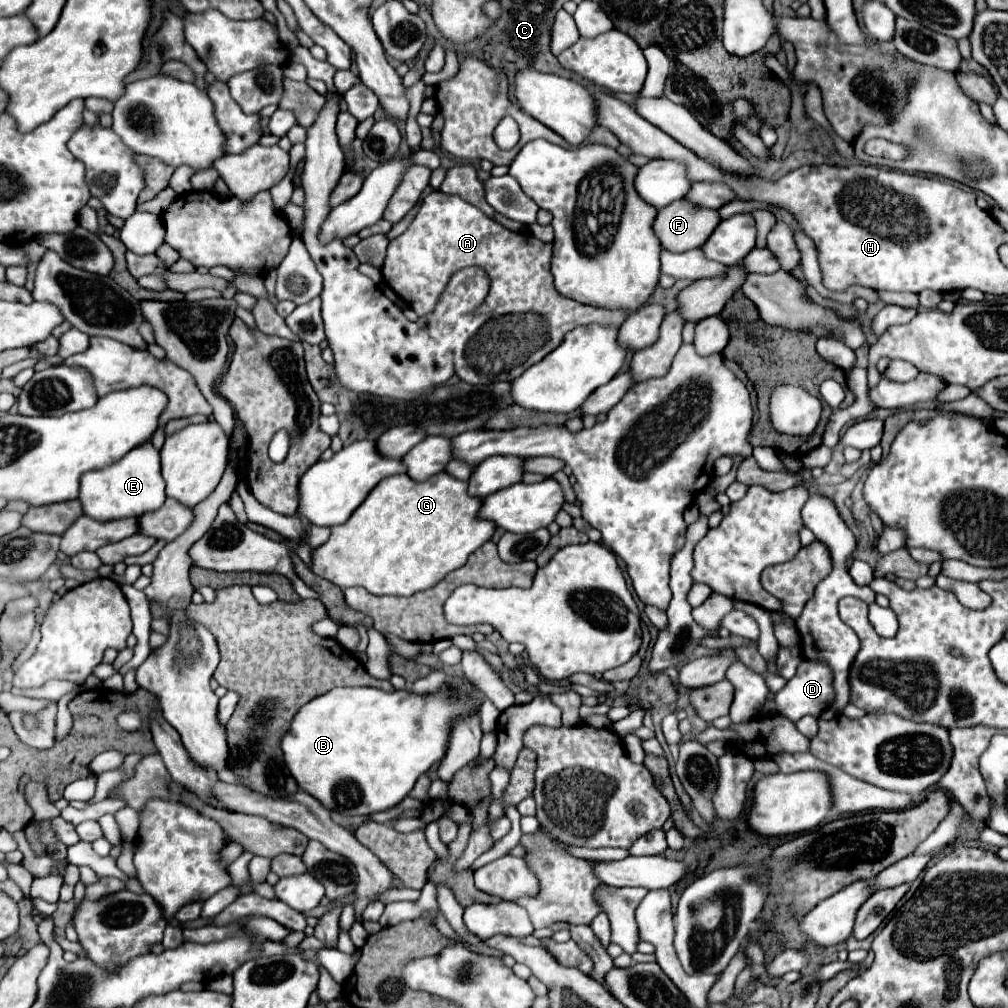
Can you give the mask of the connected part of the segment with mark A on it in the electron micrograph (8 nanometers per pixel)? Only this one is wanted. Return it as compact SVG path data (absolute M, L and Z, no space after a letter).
M441 191L427 195L409 229L389 243L381 273L385 283L403 301L407 301L417 315L427 315L434 310L451 276L465 267L481 267L491 279L485 301L471 313L463 315L457 323L459 345L457 345L457 357L455 357L455 373L471 385L513 381L531 365L539 363L545 355L549 355L563 341L565 333L569 333L571 329L579 325L589 325L589 323L619 327L629 315L627 309L619 311L619 309L589 307L559 295L557 289L553 287L553 275L549 271L551 243L543 243L527 231L509 231L495 219L481 213L471 203L463 201L461 197L445 195Z

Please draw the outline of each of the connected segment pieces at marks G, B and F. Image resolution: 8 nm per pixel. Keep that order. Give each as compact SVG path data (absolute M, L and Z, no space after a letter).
M439 473L423 483L413 481L409 475L387 477L371 491L371 495L353 511L353 517L345 525L333 527L331 537L319 549L313 551L311 571L341 589L345 587L365 587L373 595L403 595L409 597L417 591L425 591L437 585L447 573L463 567L473 551L487 543L497 525L493 521L479 519L483 499L467 495L467 481Z
M451 677L451 685L445 685L437 693L417 695L409 689L395 689L391 693L373 687L337 687L307 705L293 717L291 729L283 737L285 763L299 783L299 787L319 799L327 809L345 815L371 815L387 811L399 805L413 789L419 775L427 773L431 765L445 757L445 745L449 743L449 727L457 717L465 713L477 713L483 703L483 695L467 677Z
M679 199L663 207L655 219L655 233L665 249L675 253L703 247L721 217L715 209L701 209L691 201Z

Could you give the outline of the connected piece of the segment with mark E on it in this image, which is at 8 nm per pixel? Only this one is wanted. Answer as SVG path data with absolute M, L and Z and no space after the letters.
M143 443L121 461L113 465L105 465L105 469L89 471L81 477L81 493L79 493L83 513L109 513L109 515L89 515L97 521L113 521L121 517L139 517L141 513L159 509L165 503L165 481L159 469L159 451L151 443Z

